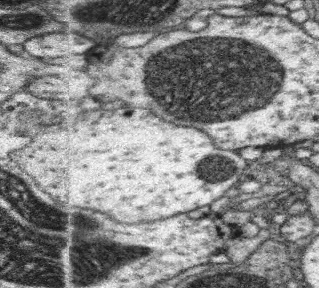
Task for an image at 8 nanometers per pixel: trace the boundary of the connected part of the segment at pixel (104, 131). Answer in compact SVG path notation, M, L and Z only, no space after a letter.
M122 107L122 109L114 109L114 111L88 111L84 115L80 115L78 123L58 123L56 131L50 133L42 133L36 135L24 149L18 151L16 157L18 165L24 165L20 169L24 169L34 181L38 181L38 187L48 193L54 201L62 203L62 205L76 205L76 207L84 207L84 209L94 209L94 211L104 211L110 217L114 217L116 221L156 221L160 217L172 217L178 213L186 213L186 211L194 211L198 207L206 207L210 203L214 203L216 199L224 197L228 189L240 183L240 177L244 177L244 173L248 173L249 161L244 160L236 151L226 151L220 149L214 142L212 137L208 137L204 131L198 131L194 127L178 127L174 123L162 121L160 117L156 117L154 113L148 113L148 109L130 109L130 107Z

